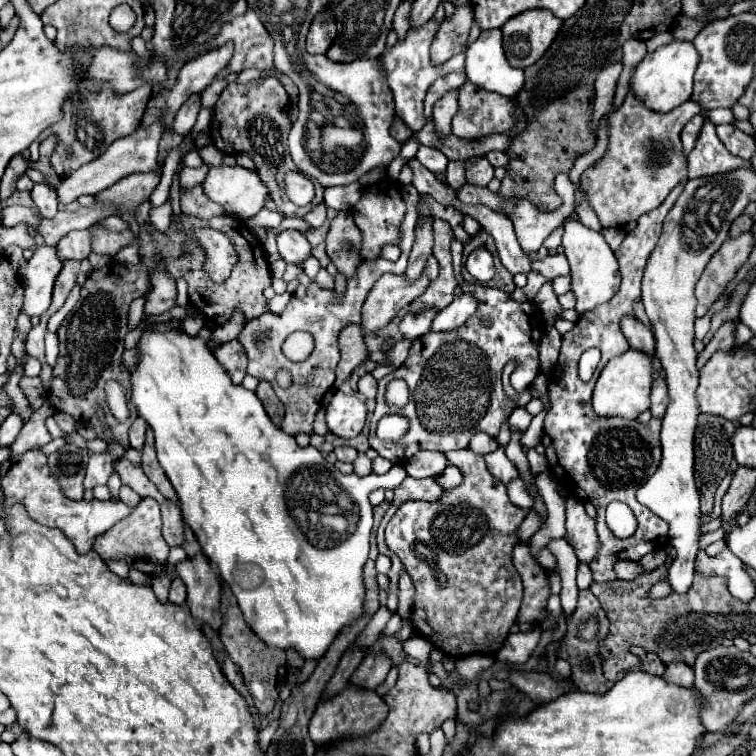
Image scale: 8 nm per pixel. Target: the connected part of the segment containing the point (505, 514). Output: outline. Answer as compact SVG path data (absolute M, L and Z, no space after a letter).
M461 449L447 453L447 459L463 471L465 483L461 487L447 489L437 503L403 503L393 515L393 519L387 523L385 543L395 555L401 557L407 573L415 583L415 631L427 637L435 647L443 649L449 657L463 657L471 653L493 655L499 651L509 633L509 627L515 623L523 597L521 577L513 565L511 553L513 547L519 543L517 529L525 519L525 511L513 507L513 503L507 497L505 485L487 471L487 465L481 455L473 453L471 449Z

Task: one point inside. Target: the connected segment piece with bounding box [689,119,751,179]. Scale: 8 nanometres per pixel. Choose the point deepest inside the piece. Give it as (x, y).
(709, 156)

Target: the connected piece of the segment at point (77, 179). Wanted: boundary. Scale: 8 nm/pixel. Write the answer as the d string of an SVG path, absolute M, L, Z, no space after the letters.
M157 117L151 125L147 125L147 127L141 125L133 135L127 135L127 137L121 137L121 139L113 141L101 157L87 163L85 167L79 167L77 171L73 171L73 175L69 175L61 181L61 185L57 187L59 203L71 203L81 195L97 195L99 191L111 187L117 179L125 177L129 173L155 169L157 167L157 147L159 147L159 139L161 139L163 133L165 133L163 119Z

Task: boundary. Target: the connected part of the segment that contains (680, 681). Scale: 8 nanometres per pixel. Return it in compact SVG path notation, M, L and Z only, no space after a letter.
M669 663L665 667L665 673L663 673L663 679L667 683L675 683L679 687L693 687L693 669L691 667L685 667L685 663Z

